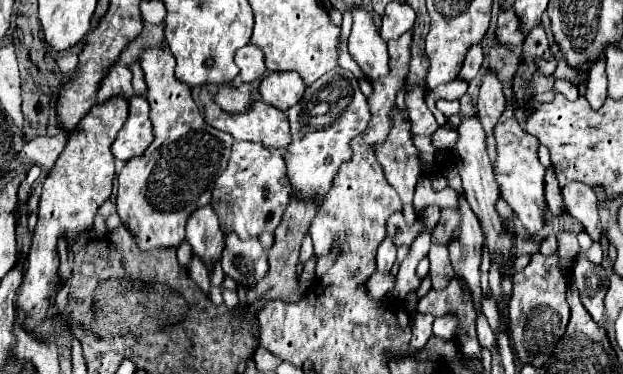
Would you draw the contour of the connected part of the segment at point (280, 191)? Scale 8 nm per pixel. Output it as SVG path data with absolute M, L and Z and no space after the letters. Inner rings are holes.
M235 142L231 146L231 158L227 162L227 168L215 180L211 192L211 206L219 216L221 230L225 234L233 232L239 238L257 238L261 232L275 232L289 202L291 202L291 184L287 182L285 160L279 154L279 150L259 146L259 142Z

